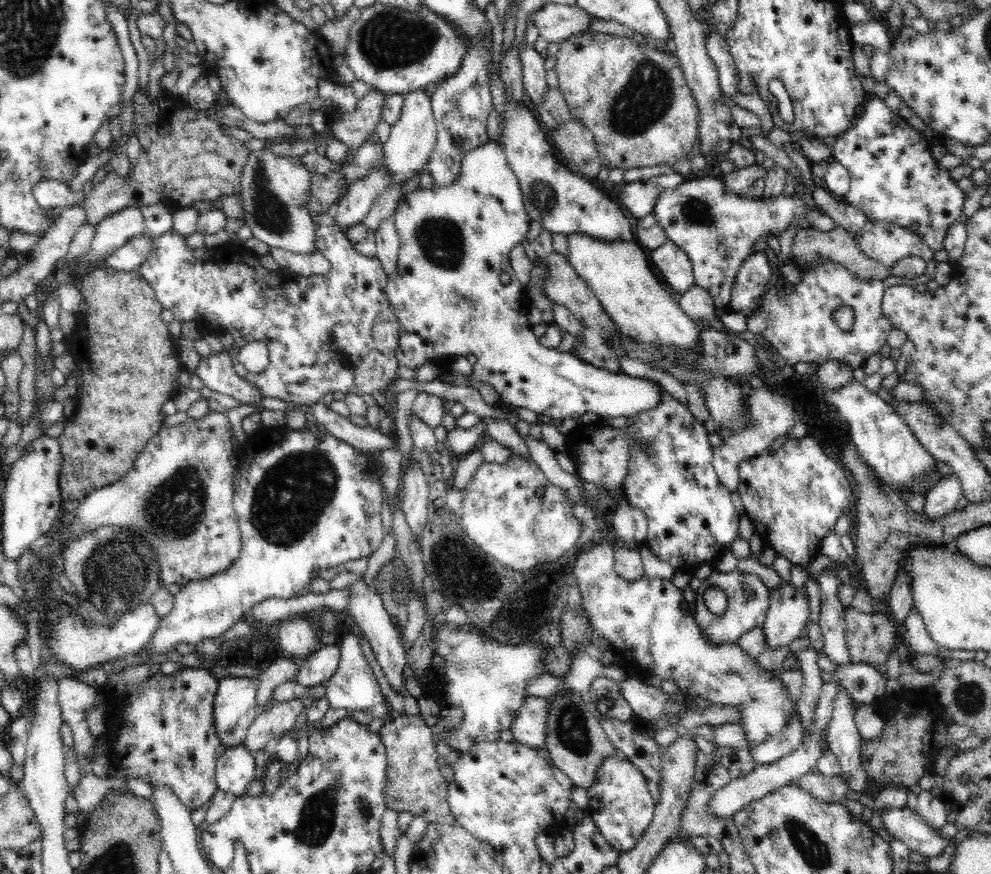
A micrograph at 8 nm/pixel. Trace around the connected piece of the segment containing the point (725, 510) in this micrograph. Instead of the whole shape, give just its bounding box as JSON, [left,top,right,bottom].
[622,390,742,571]

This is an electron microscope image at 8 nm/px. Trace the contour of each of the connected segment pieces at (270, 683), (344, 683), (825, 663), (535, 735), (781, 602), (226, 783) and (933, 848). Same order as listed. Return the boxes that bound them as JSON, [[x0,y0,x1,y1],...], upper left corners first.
[[256,655,300,714],[323,630,394,723],[816,652,887,704],[509,695,551,749],[763,583,809,649],[216,745,256,797],[880,808,951,858]]

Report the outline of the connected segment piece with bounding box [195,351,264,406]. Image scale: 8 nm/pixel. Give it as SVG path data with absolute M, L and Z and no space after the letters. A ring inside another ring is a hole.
M227 351L221 353L210 353L208 357L202 357L198 368L196 368L195 374L202 380L203 387L207 387L211 391L224 394L235 398L241 404L250 406L256 406L256 402L260 401L260 398L264 397L260 395L258 389L254 388L253 385L248 384L246 380L243 380L234 371L233 363L231 360L232 356Z

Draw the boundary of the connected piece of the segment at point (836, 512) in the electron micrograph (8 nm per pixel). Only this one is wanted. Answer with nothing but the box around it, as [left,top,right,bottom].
[738,435,856,570]

